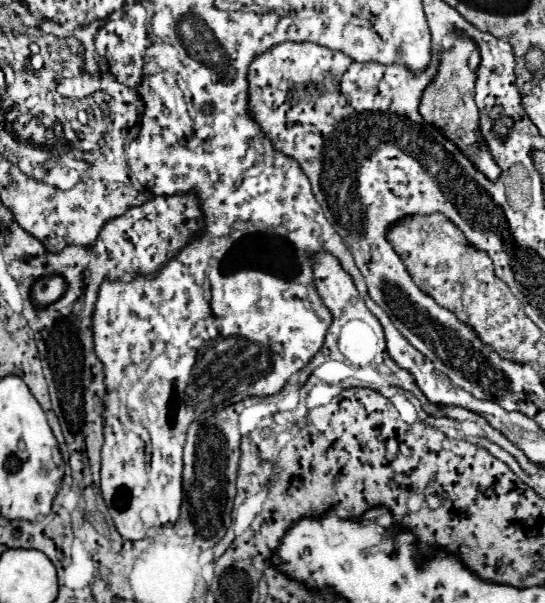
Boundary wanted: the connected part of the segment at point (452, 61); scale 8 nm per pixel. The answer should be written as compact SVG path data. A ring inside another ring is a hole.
M456 39L456 45L450 51L444 51L440 57L438 77L424 89L420 101L420 113L428 123L440 127L440 131L490 179L490 151L480 133L480 111L476 109L474 101L474 85L476 85L476 69L480 65L480 51L474 41L470 39Z

